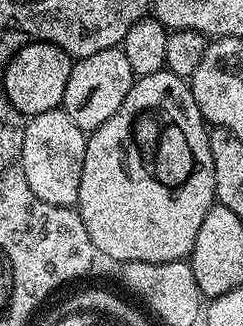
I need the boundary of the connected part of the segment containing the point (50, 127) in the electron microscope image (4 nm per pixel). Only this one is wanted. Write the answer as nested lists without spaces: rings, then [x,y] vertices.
[[[61,108],[35,114],[25,121],[23,134],[23,174],[35,198],[51,202],[51,206],[71,208],[79,198],[79,178],[83,178],[83,154],[87,134]]]

